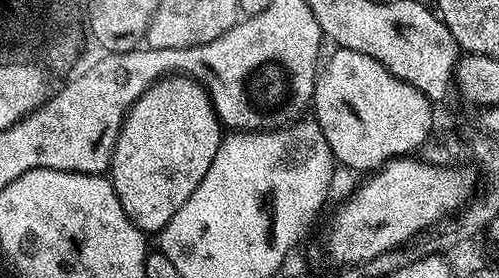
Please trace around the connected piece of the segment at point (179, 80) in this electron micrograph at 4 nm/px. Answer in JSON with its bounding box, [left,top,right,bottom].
[111,74,223,234]

